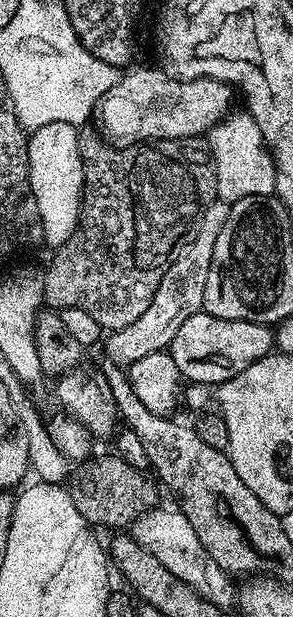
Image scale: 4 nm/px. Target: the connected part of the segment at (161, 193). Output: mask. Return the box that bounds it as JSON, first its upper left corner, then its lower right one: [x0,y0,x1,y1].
[43,128,216,331]

